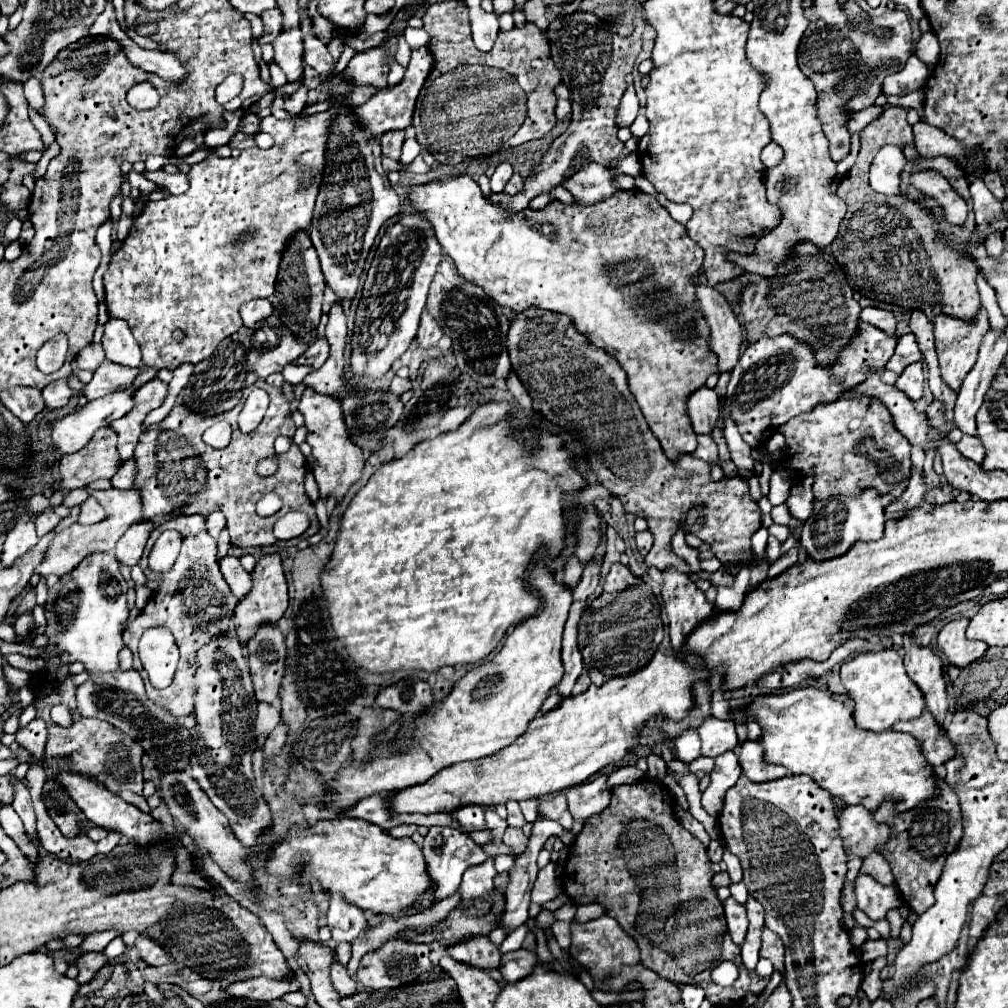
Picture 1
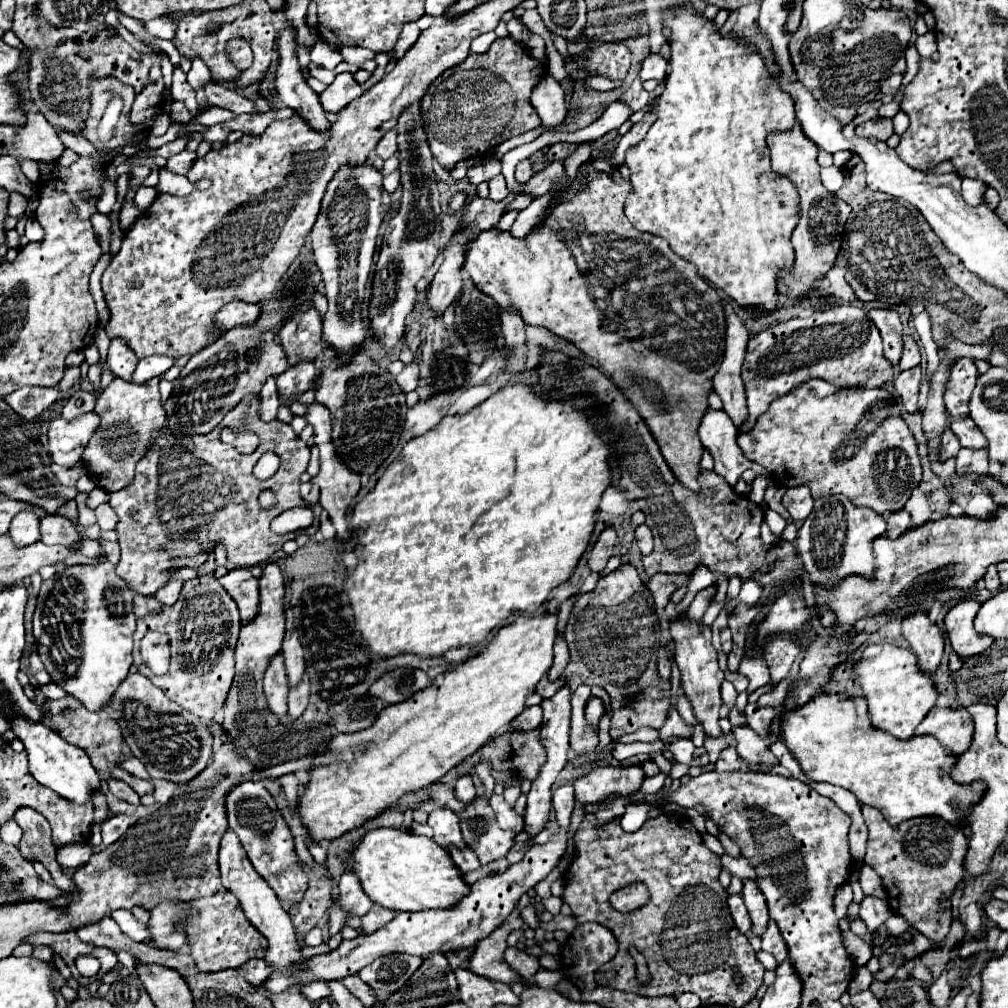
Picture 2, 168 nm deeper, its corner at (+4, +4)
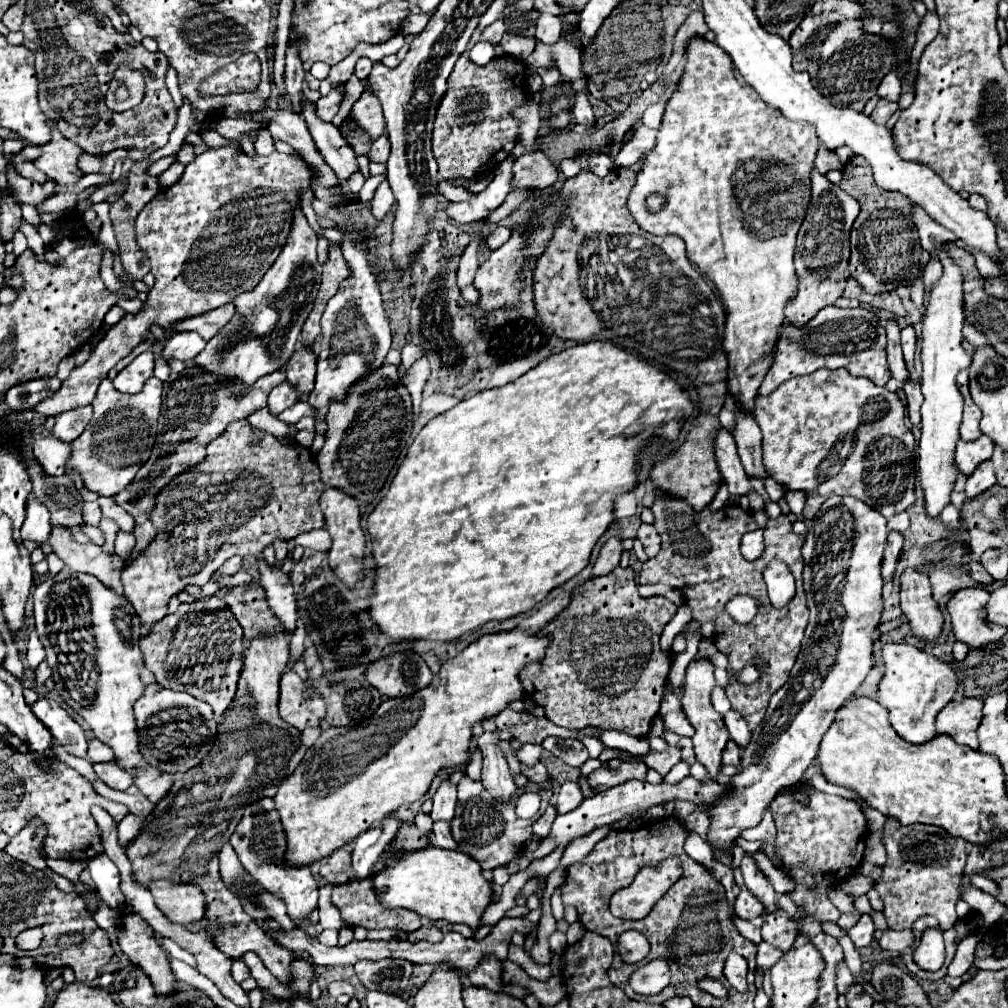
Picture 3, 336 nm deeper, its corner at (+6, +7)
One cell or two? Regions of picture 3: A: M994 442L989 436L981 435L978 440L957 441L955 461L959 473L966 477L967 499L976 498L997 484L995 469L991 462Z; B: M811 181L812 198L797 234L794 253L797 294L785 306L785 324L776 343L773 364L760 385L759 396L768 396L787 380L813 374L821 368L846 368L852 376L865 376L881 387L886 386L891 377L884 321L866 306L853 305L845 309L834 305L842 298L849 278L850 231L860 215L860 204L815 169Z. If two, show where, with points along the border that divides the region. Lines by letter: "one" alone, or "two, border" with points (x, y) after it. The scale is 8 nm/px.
A: two, border (989, 460), (982, 461), (967, 479)
B: two, border (834, 305), (823, 307), (801, 327), (785, 323)

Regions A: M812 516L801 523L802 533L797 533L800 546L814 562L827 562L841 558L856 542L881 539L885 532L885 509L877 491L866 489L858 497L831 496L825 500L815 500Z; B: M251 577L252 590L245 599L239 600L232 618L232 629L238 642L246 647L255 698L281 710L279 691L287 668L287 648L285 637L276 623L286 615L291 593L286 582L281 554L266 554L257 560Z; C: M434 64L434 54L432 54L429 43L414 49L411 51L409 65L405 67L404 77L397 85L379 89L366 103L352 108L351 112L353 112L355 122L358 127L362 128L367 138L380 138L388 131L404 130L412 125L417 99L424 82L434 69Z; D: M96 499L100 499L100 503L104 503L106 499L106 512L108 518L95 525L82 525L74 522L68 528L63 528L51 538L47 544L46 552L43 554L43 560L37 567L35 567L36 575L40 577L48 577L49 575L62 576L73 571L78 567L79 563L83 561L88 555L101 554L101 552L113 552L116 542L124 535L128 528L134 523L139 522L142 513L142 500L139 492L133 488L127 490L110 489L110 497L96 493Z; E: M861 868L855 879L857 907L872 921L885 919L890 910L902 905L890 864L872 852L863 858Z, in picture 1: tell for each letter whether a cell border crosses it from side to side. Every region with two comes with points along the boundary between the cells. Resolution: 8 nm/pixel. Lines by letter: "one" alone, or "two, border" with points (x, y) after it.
A: one
B: two, border (275, 624), (262, 625), (246, 646)
C: one
D: one
E: two, border (860, 874), (869, 874), (881, 884), (894, 884)

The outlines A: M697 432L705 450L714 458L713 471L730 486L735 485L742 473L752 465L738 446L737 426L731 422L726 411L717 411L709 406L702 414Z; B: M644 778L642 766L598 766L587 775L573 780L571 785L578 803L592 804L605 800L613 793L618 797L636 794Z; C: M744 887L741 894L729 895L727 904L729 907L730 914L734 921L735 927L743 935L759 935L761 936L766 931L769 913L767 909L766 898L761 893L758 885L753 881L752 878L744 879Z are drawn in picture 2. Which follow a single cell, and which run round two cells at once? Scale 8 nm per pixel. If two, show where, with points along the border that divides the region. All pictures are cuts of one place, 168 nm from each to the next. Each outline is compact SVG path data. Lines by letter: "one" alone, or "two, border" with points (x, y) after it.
A: one
B: one
C: two, border (741, 893), (742, 902), (751, 923), (751, 933)

